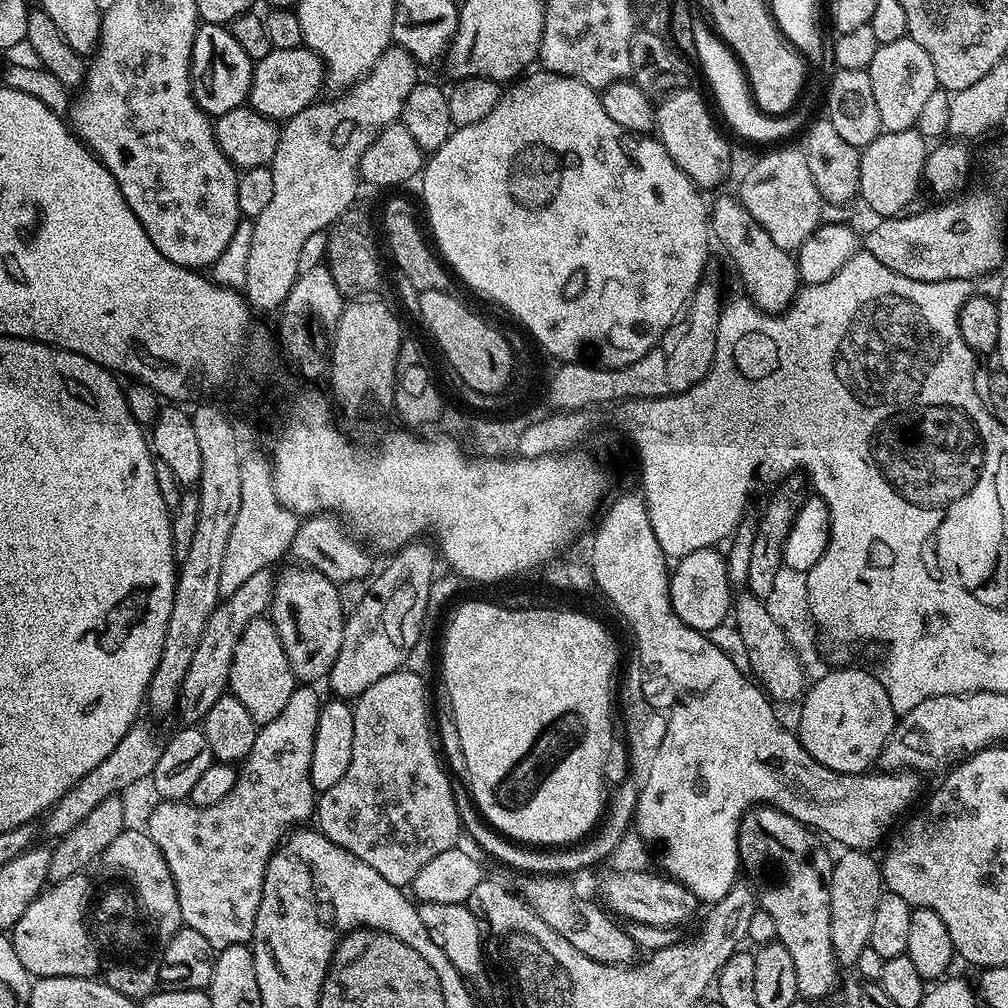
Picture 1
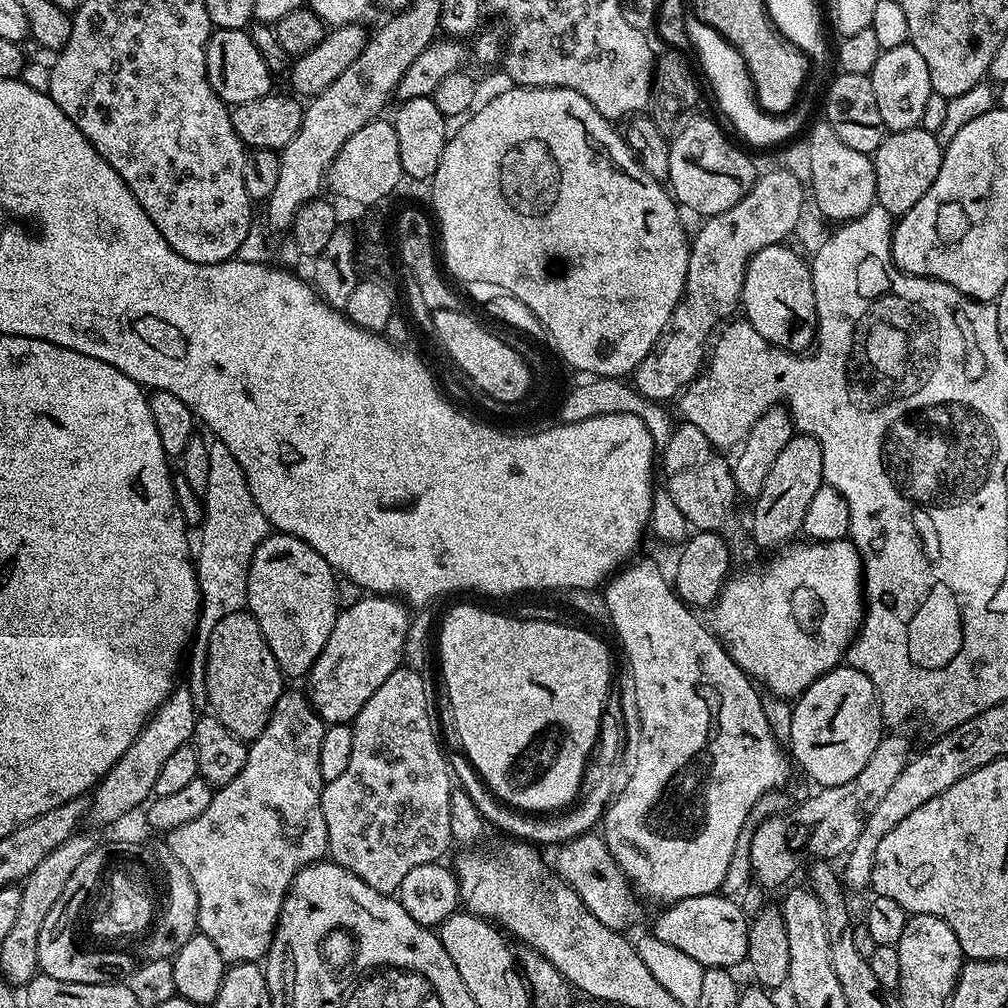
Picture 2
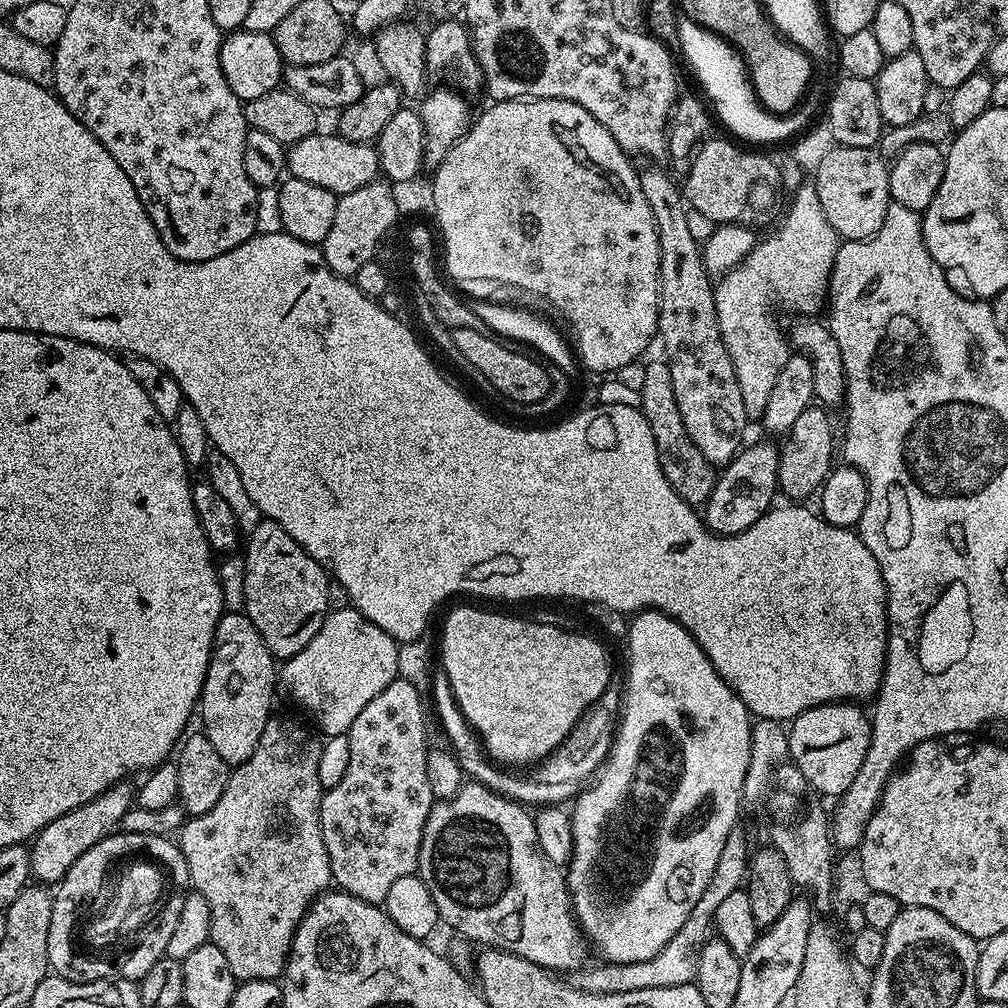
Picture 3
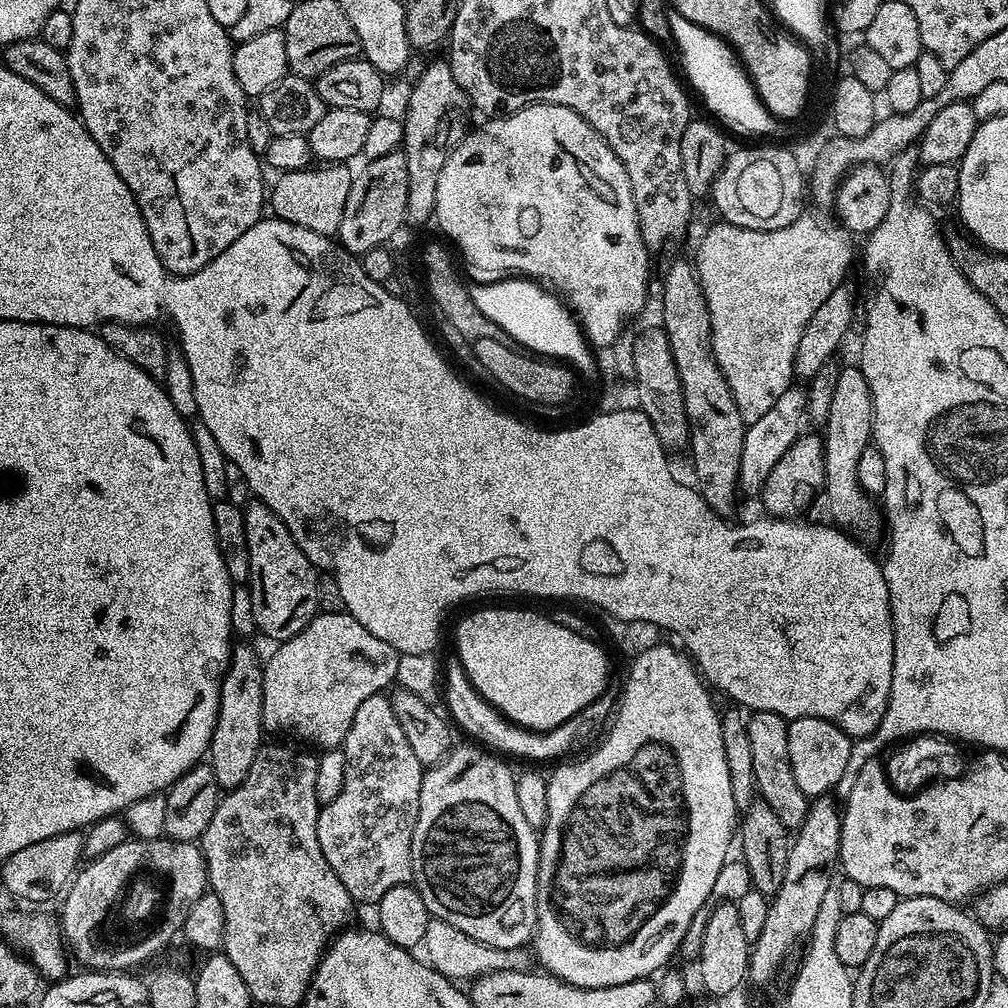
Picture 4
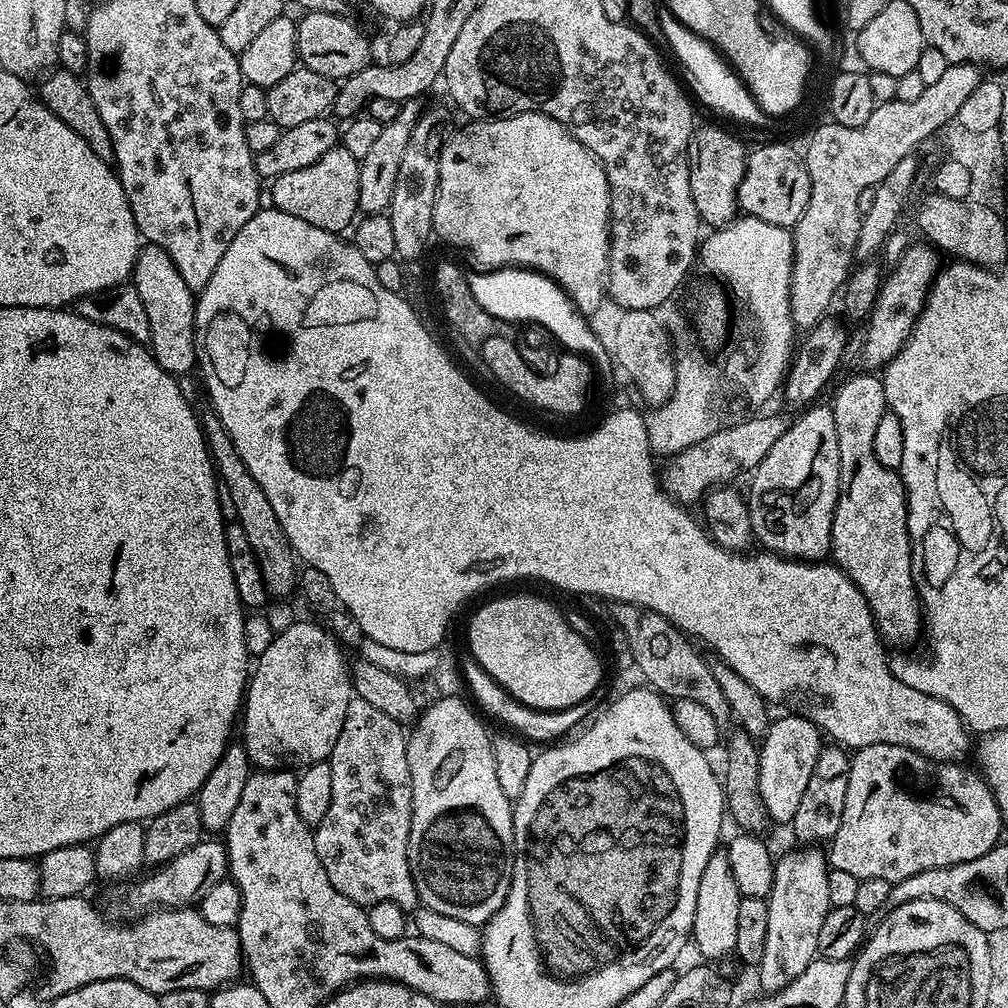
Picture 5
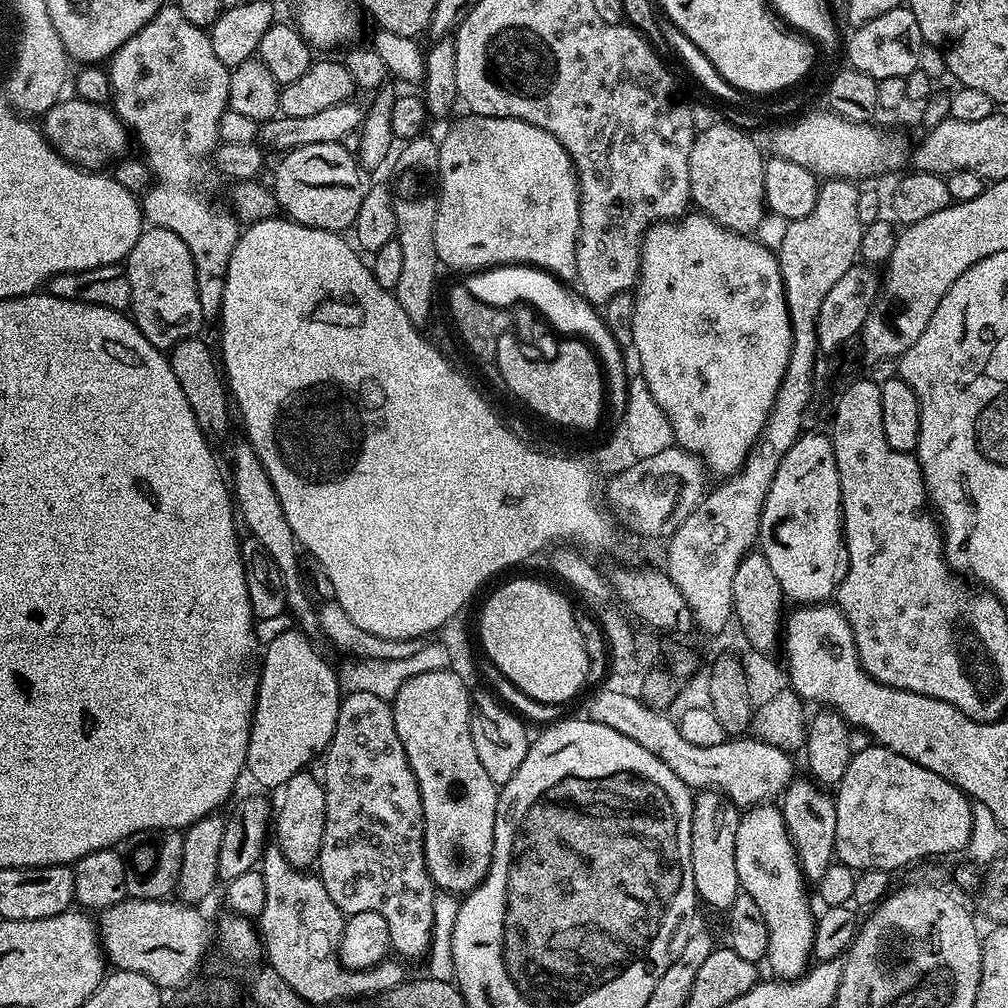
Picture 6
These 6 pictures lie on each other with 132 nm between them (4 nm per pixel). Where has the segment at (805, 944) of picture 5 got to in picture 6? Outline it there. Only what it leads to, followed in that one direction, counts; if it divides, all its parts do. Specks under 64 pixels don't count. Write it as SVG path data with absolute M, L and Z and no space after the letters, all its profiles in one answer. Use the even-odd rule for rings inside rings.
M811 778L793 779L784 792L780 813L792 835L792 842L796 846L796 857L800 859L800 869L809 881L819 882L832 863L836 854L836 831L838 818L836 817L836 801L831 791L825 790Z

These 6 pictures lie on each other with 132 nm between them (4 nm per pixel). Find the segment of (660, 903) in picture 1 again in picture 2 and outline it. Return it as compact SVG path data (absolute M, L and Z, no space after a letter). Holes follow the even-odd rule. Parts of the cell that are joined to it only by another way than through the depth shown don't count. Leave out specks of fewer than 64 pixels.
M592 830L582 833L560 844L555 852L555 875L576 891L578 898L582 898L582 902L590 910L590 914L594 914L594 918L598 918L598 922L606 926L617 930L628 930L628 927L640 916L641 901L628 877L618 866L618 862L614 862L610 850L604 844L603 835Z

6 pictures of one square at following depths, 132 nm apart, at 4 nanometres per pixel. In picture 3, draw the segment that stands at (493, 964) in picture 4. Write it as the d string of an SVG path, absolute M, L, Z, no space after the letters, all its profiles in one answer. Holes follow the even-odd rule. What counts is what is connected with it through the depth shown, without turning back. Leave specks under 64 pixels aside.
M696 912L696 920L692 924L684 924L654 958L646 958L646 962L626 962L625 964L610 964L599 962L593 968L581 966L569 973L568 983L580 990L594 994L626 994L626 990L654 990L654 986L682 986L690 984L696 978L696 958L700 945L704 943L713 927L714 918L704 916L704 912Z

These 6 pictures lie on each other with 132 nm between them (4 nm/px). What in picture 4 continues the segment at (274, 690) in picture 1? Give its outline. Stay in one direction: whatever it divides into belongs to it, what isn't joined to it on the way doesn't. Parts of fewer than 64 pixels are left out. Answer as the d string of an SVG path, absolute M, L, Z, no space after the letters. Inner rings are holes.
M237 643L228 657L228 668L224 671L220 687L218 718L212 740L208 744L207 755L214 770L214 778L222 790L236 788L246 778L246 774L250 774L250 766L254 766L254 758L262 746L260 735L266 732L262 718L264 670L261 657L256 657L250 644Z

